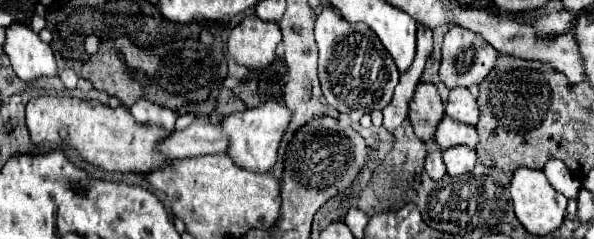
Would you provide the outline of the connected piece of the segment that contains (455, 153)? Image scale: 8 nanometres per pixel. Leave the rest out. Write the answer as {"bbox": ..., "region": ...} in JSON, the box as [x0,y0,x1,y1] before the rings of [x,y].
{"bbox":[442,146,476,176],"region":[[[452,146],[442,154],[444,154],[444,164],[450,176],[462,176],[470,172],[476,164],[476,152],[468,146]]]}

